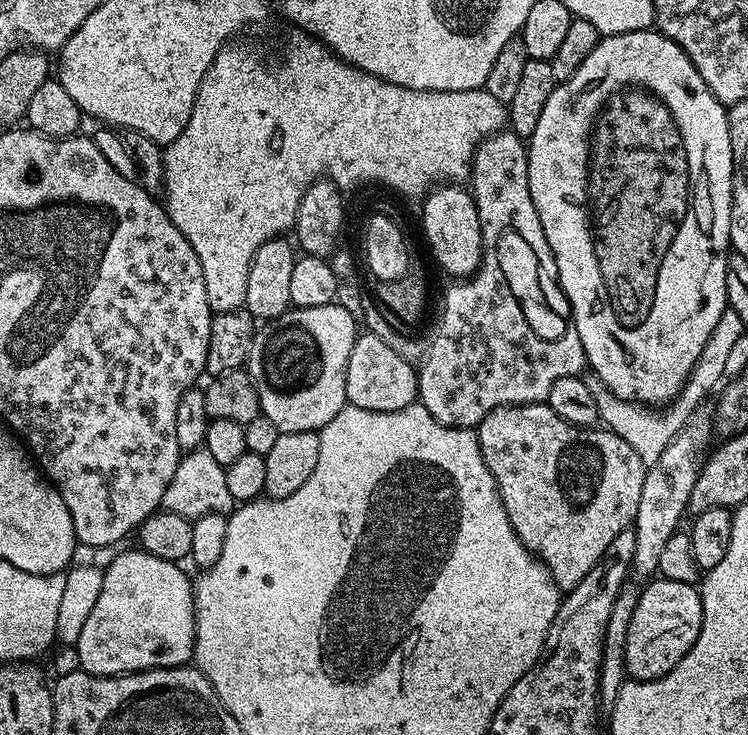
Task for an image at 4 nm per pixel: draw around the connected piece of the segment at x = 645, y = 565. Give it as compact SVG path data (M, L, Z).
M699 410L689 421L682 426L682 430L673 438L666 450L663 450L661 458L658 462L654 462L646 468L644 473L644 481L642 482L642 498L638 498L638 510L634 527L636 529L636 553L632 559L632 567L630 569L631 579L639 582L647 582L657 575L660 571L658 566L658 558L662 558L662 546L666 546L666 542L681 527L680 519L684 516L684 511L689 511L692 502L692 491L696 485L696 475L702 467L702 455L700 451L704 448L704 439L708 436L708 424L710 428L710 416L704 410Z

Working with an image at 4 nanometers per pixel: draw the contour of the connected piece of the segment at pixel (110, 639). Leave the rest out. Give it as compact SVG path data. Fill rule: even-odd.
M143 550L136 552L120 552L108 564L108 569L104 572L104 577L99 577L98 591L95 593L92 609L87 621L83 623L82 634L78 635L78 640L74 647L78 650L78 658L83 671L95 676L123 676L126 672L144 672L148 668L178 668L187 665L193 659L196 650L196 607L194 606L194 584L183 572L181 565L175 560L158 558L154 554Z

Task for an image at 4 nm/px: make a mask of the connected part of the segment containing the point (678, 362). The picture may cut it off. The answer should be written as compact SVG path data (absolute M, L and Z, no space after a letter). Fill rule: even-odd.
M658 30L614 34L601 38L594 50L590 50L586 62L574 70L572 77L557 83L550 98L546 98L542 118L538 118L538 126L534 126L534 134L526 147L530 198L534 198L534 210L538 210L546 242L550 242L558 266L560 288L572 308L572 321L582 342L587 367L593 368L595 379L604 382L609 391L621 400L633 400L647 406L668 404L682 392L683 384L694 370L718 318L728 308L726 266L732 242L732 147L728 108L714 98L710 86L702 82L702 74L694 70L694 64L685 52Z

